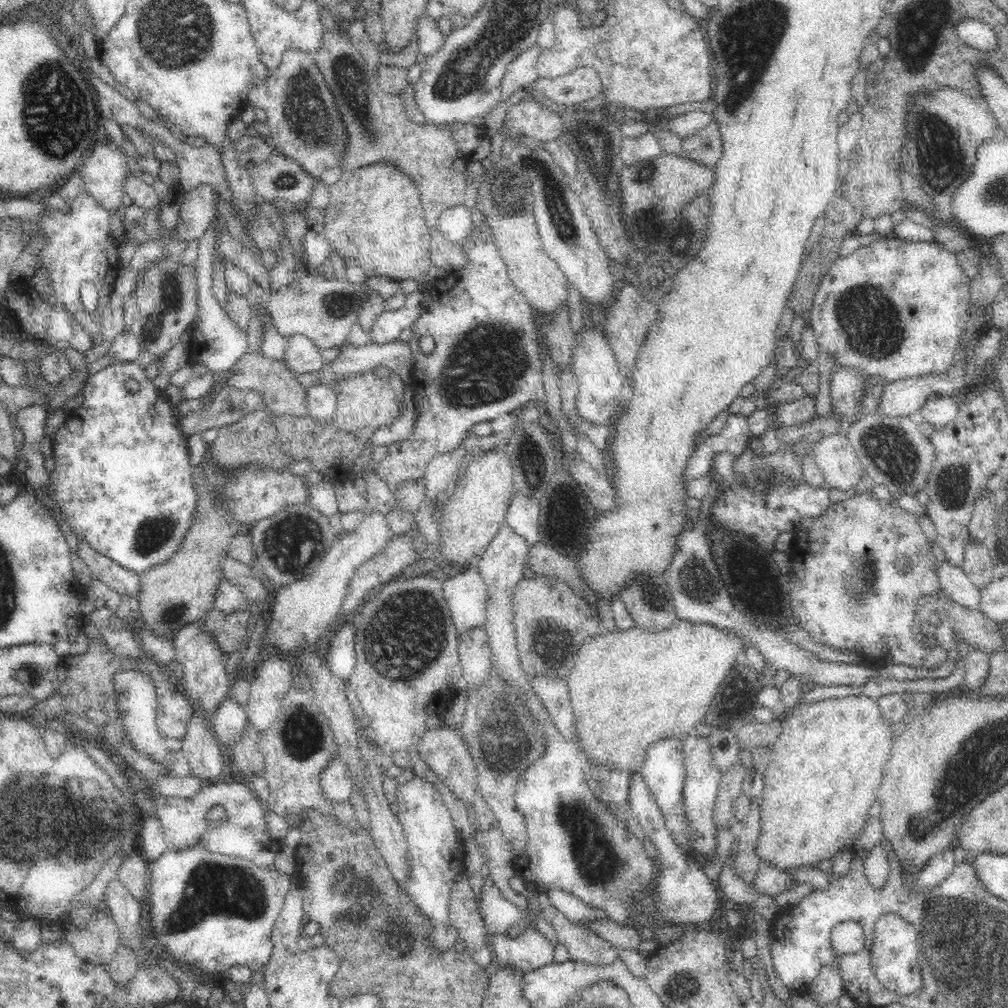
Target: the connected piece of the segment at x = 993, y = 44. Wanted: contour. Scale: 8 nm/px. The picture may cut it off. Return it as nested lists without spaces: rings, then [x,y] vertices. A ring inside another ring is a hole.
[[[964,20],[956,24],[955,30],[960,40],[968,46],[990,52],[998,48],[998,33],[992,26],[980,20]]]

